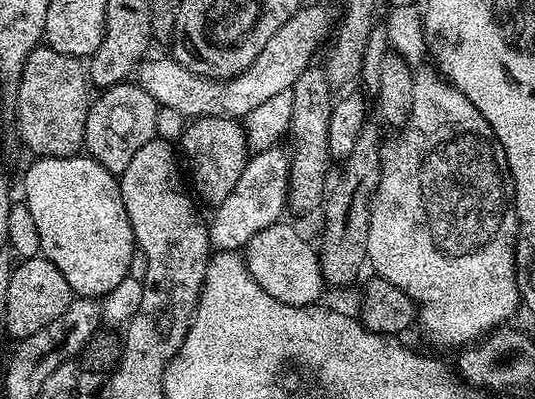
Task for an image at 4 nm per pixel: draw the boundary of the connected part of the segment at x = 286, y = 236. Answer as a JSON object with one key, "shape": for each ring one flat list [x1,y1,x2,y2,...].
{"shape":[[280,223,265,227,265,231,252,233,245,245,245,260,253,279,273,299,286,305,314,306,325,290,319,255,314,244,310,245,291,225]]}

